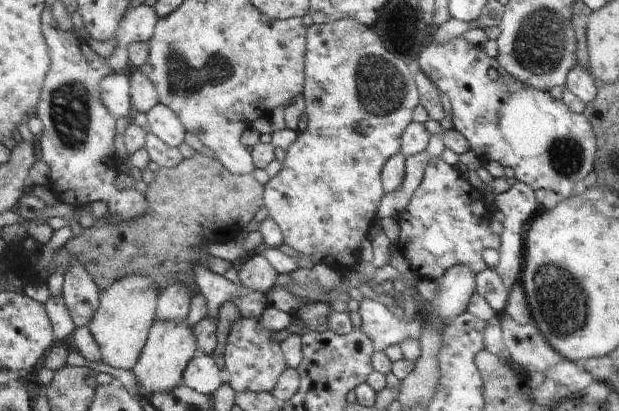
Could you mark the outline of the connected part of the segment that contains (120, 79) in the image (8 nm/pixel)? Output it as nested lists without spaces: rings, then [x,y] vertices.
[[[114,71],[101,78],[101,100],[116,118],[130,120],[135,108],[131,102],[129,71]]]

